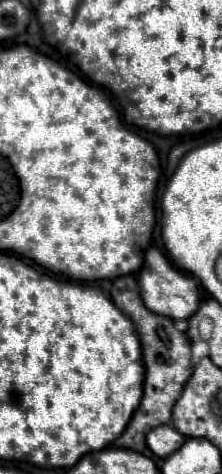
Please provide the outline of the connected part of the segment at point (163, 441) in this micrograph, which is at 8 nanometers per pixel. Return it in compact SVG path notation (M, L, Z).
M162 424L158 428L154 428L148 436L146 436L146 442L150 446L150 450L160 456L160 458L166 458L170 456L172 452L176 452L182 444L184 444L186 436L180 434L174 426L170 424Z

